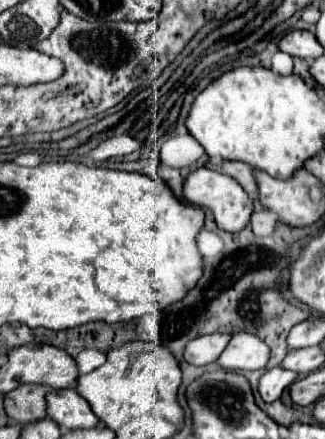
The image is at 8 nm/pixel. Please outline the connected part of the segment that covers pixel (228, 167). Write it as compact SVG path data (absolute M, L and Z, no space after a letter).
M212 160L208 166L210 166L212 170L218 170L218 172L222 172L222 174L228 174L228 176L232 176L234 180L238 180L240 186L256 200L256 196L258 196L258 186L256 186L252 168L250 168L248 164L230 162L230 160Z

